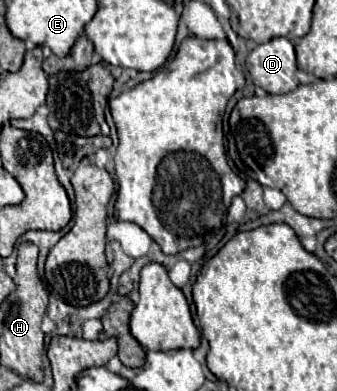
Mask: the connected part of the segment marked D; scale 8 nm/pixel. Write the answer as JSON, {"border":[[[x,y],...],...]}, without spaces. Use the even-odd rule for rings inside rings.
{"border":[[[276,37],[258,45],[246,59],[246,69],[254,85],[266,93],[288,93],[298,87],[296,81],[296,54],[294,45],[286,37]]]}

